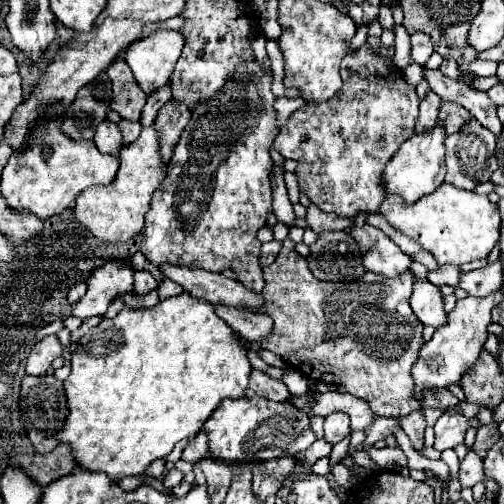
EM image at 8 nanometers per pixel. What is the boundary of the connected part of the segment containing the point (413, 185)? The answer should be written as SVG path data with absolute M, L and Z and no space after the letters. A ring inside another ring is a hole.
M435 126L431 132L415 134L405 144L401 144L399 152L385 166L385 196L397 194L405 204L417 202L421 196L435 192L443 184L445 176L445 132L441 126Z

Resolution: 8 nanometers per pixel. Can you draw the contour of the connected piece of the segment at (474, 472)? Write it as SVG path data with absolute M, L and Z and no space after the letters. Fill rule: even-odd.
M470 450L460 463L458 473L459 482L463 488L472 488L480 481L486 485L490 484L490 493L494 493L494 496L492 494L490 498L494 500L498 493L499 485L484 475L482 458L472 452L473 451Z

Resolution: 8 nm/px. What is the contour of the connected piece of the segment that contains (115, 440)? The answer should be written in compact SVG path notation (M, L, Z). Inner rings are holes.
M183 292L179 296L173 296L173 298L167 298L167 300L161 300L157 306L147 308L147 310L145 308L143 310L125 308L113 320L103 318L95 328L91 328L79 340L79 346L71 356L71 366L73 366L73 370L71 370L69 378L65 380L65 396L67 396L67 404L69 404L69 416L65 418L65 424L63 424L61 432L57 432L57 440L71 446L73 458L79 466L83 466L91 472L105 472L113 482L119 482L125 476L135 476L135 474L145 472L145 468L153 460L167 456L179 440L195 436L223 398L241 398L243 396L245 386L249 382L249 372L251 372L251 364L247 360L247 350L235 338L235 332L215 314L215 310L209 302L205 302L201 298L193 298L187 292Z

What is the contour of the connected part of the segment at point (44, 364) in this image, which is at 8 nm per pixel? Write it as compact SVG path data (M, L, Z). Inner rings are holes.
M47 336L41 342L37 342L27 358L25 372L29 376L41 376L49 370L51 362L63 354L63 346L57 340L57 336Z

